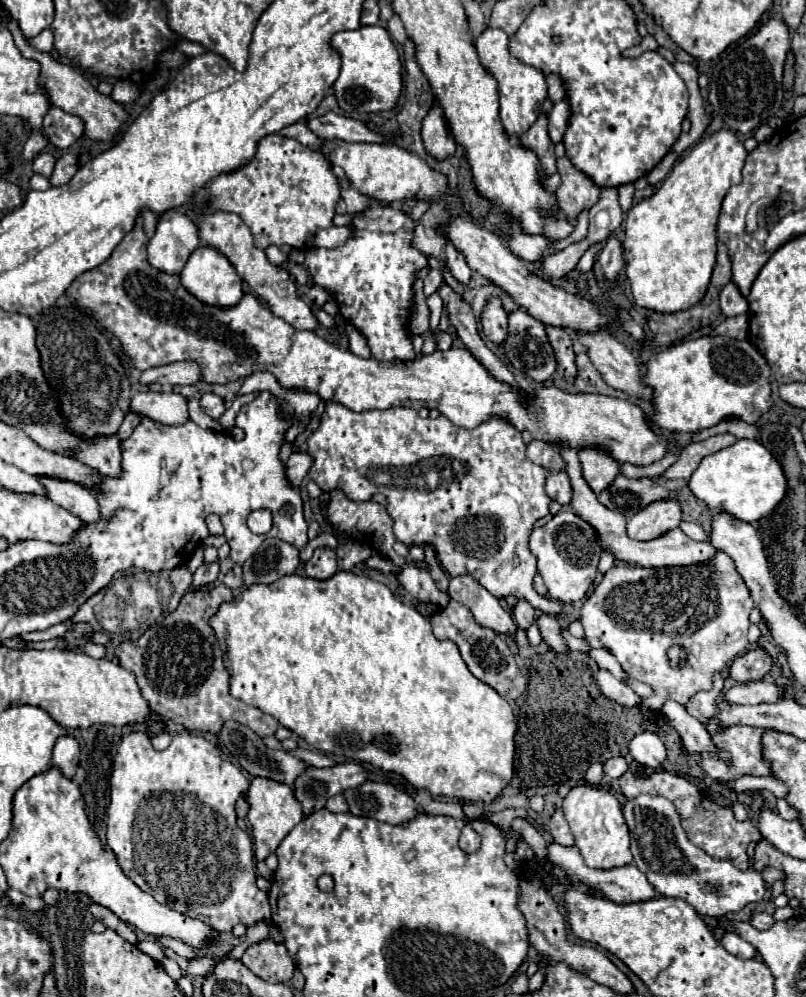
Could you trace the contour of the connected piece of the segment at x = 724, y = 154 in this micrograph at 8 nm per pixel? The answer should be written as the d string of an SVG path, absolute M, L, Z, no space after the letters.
M720 130L710 138L696 144L686 158L676 162L672 172L666 176L662 186L646 200L630 208L624 226L624 260L626 276L630 280L634 302L642 308L656 312L680 312L696 306L708 288L714 264L716 264L716 224L722 208L722 200L730 186L740 184L742 166L748 152L744 144L730 130Z

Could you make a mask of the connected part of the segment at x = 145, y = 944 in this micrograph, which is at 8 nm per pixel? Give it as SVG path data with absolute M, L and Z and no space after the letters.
M142 940L142 942L138 942L138 948L140 948L144 954L148 954L152 960L156 960L156 962L160 962L160 960L164 958L162 948L160 948L154 940Z

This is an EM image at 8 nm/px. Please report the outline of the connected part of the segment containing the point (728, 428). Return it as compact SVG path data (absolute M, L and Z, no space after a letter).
M722 420L720 424L702 430L702 432L696 436L696 442L706 440L706 438L716 436L716 434L724 434L724 432L730 432L730 434L734 434L736 438L756 438L756 426L746 424L746 422L742 422L742 420Z

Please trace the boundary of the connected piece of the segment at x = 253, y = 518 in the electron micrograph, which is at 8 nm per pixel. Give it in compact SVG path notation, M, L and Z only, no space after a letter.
M254 510L248 516L248 526L254 534L266 534L272 528L272 516L268 514L268 510Z

